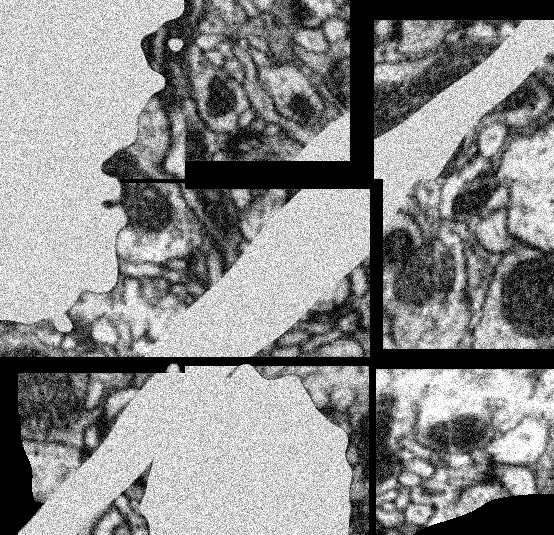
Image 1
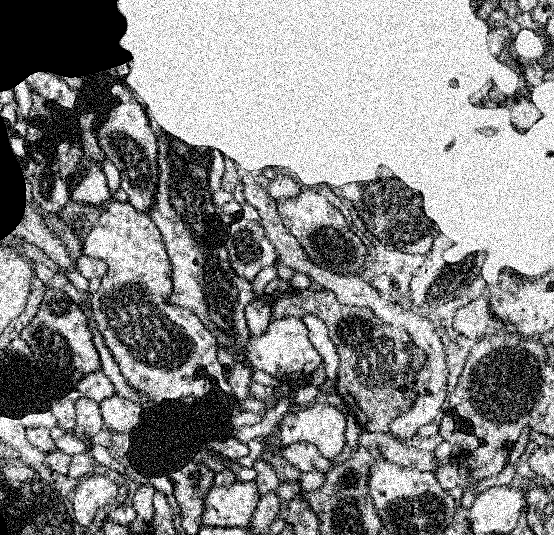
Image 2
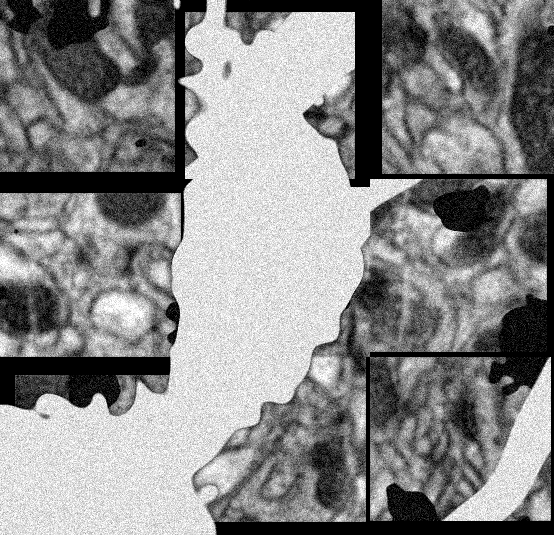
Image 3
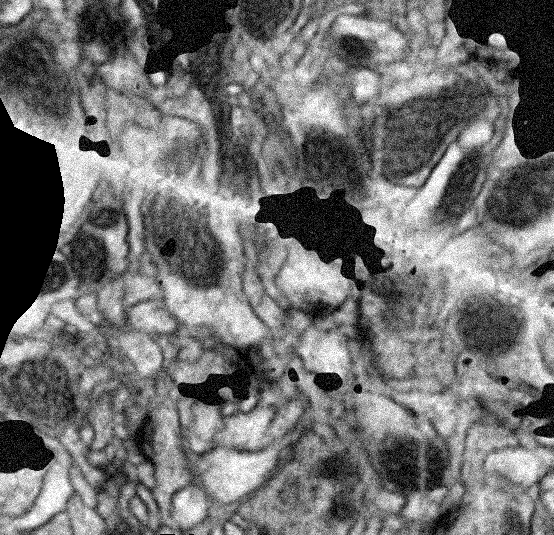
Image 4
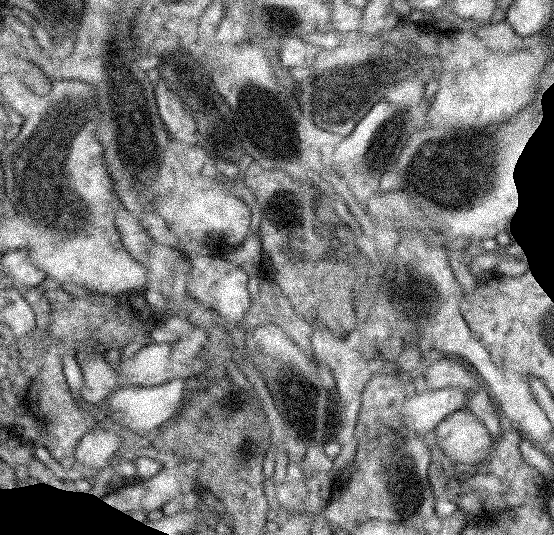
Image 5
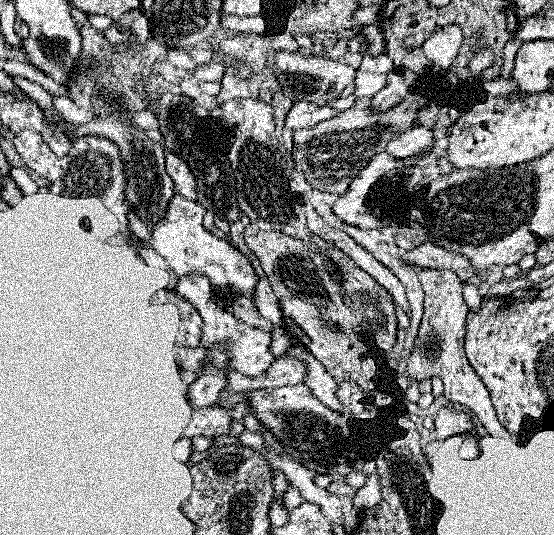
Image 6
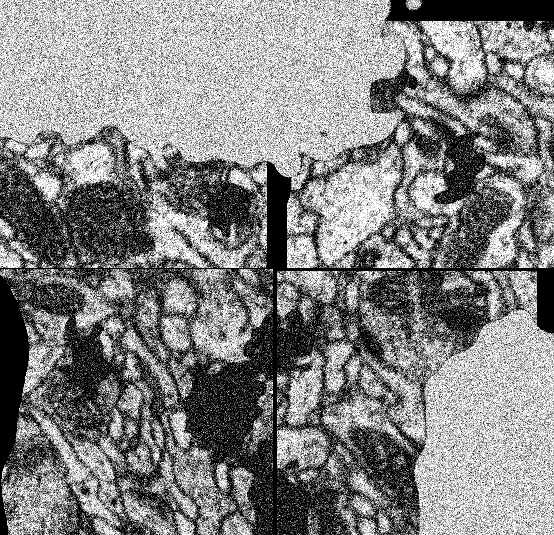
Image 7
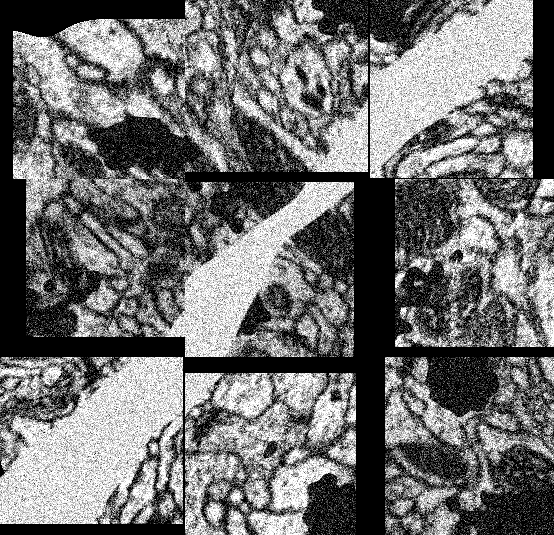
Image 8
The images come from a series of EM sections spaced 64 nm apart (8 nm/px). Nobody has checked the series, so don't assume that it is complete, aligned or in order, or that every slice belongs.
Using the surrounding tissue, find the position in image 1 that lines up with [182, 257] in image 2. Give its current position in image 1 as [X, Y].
[180, 121]

